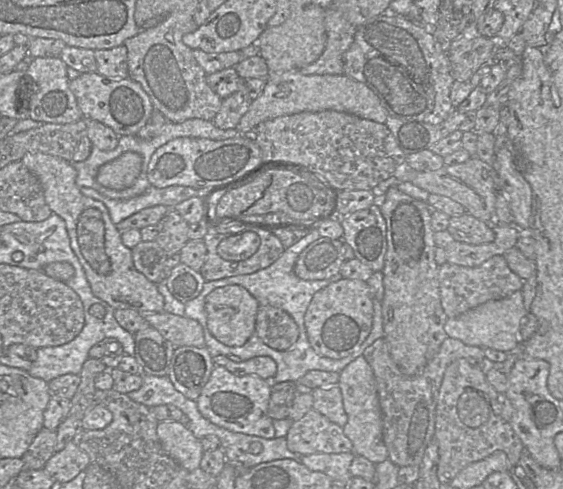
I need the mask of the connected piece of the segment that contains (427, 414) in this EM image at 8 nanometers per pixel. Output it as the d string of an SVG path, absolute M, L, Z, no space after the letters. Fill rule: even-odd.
M384 337L366 348L363 356L375 376L382 413L383 442L388 450L389 459L399 467L420 466L426 448L434 439L436 405L447 366L459 358L486 358L483 349L447 337L423 371L415 376L406 376L399 370L391 358Z

